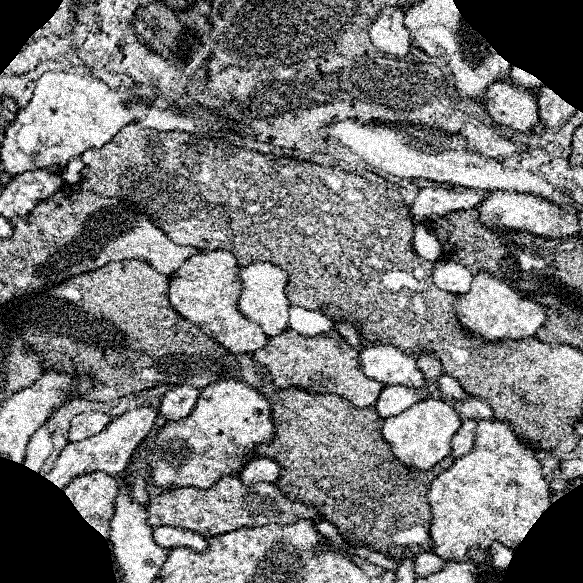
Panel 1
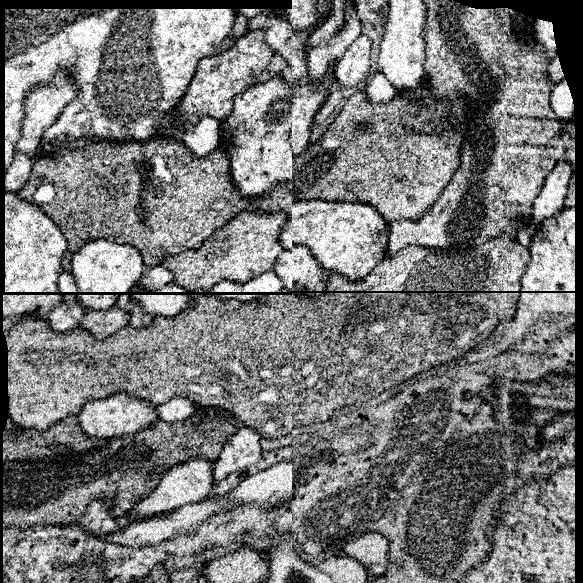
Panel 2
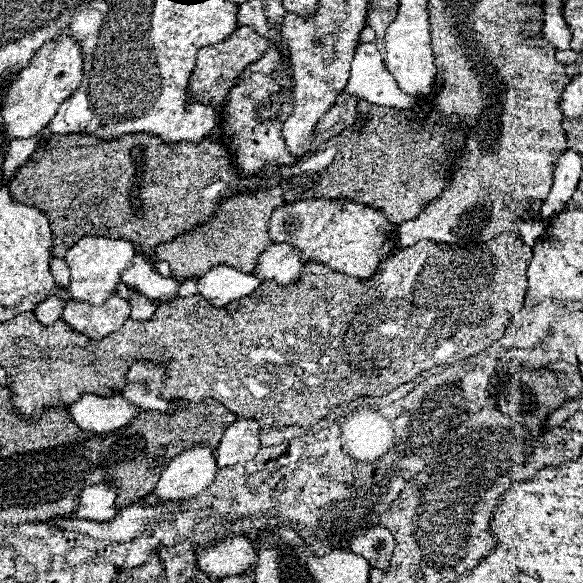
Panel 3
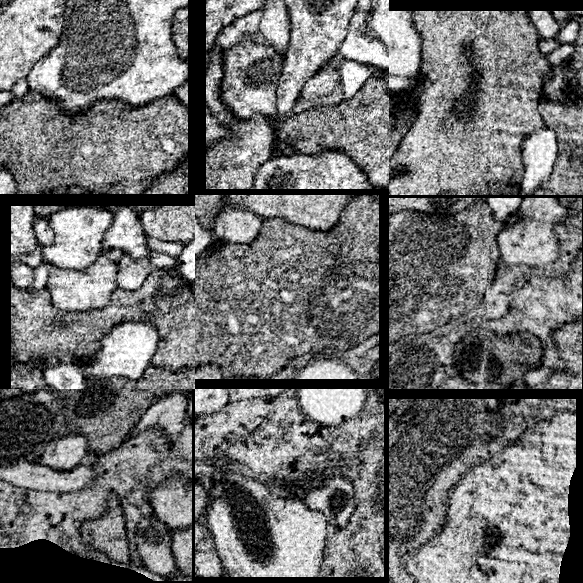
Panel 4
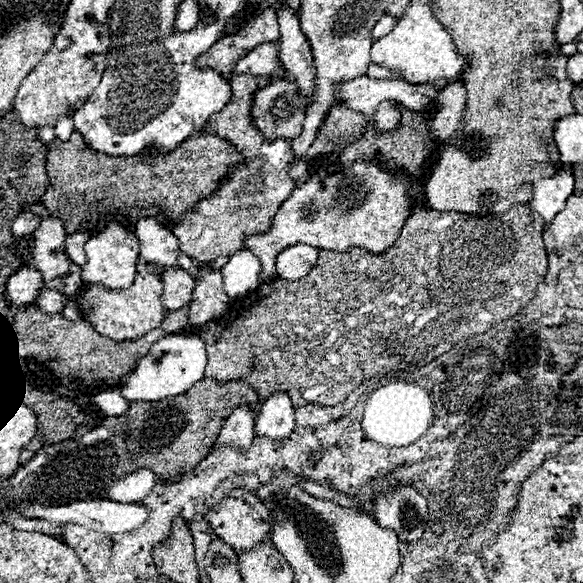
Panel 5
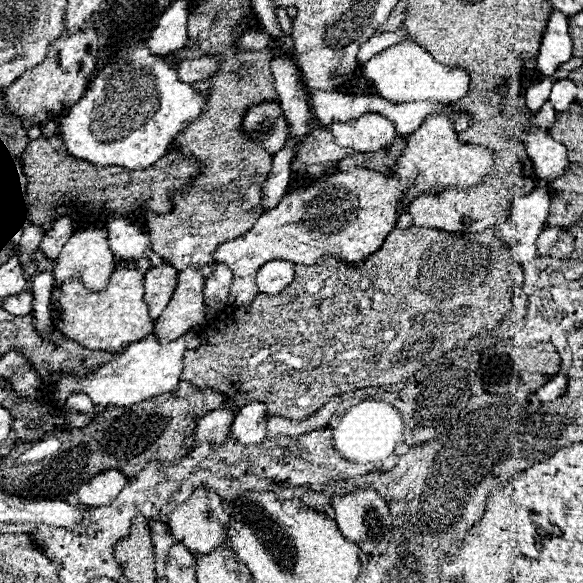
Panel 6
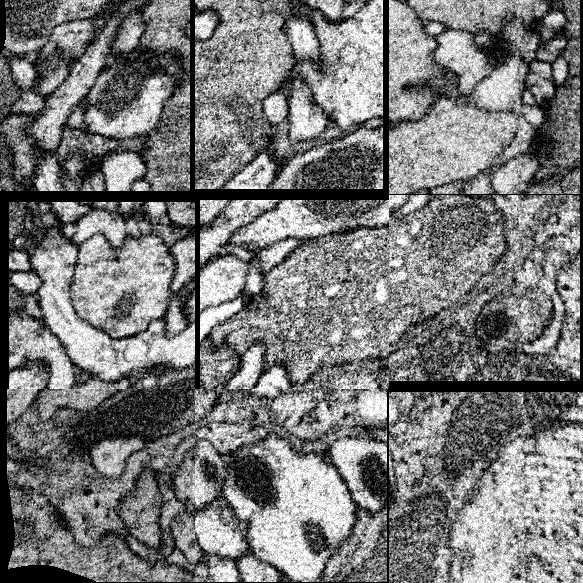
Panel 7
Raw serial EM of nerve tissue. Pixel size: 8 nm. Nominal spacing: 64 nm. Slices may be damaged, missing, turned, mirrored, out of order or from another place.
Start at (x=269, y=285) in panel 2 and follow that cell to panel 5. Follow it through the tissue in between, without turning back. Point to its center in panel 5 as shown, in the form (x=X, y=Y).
(x=241, y=276)

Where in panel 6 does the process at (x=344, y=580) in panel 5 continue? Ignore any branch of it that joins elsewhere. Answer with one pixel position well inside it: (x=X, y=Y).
(x=300, y=564)

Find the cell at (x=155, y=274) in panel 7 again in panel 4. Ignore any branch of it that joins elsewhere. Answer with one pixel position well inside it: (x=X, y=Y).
(x=87, y=290)

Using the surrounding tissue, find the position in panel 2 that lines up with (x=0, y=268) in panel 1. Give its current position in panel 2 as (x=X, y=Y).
(x=522, y=122)

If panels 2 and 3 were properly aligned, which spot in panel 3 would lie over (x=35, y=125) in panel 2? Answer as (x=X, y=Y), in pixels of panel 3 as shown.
(x=30, y=116)

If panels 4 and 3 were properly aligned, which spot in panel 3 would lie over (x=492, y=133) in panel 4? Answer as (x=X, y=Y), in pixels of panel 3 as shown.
(x=513, y=150)

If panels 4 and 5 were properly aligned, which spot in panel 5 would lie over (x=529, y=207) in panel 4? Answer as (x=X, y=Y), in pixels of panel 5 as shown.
(x=576, y=204)

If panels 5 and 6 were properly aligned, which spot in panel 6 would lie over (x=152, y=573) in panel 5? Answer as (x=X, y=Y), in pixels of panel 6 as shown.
(x=116, y=581)

